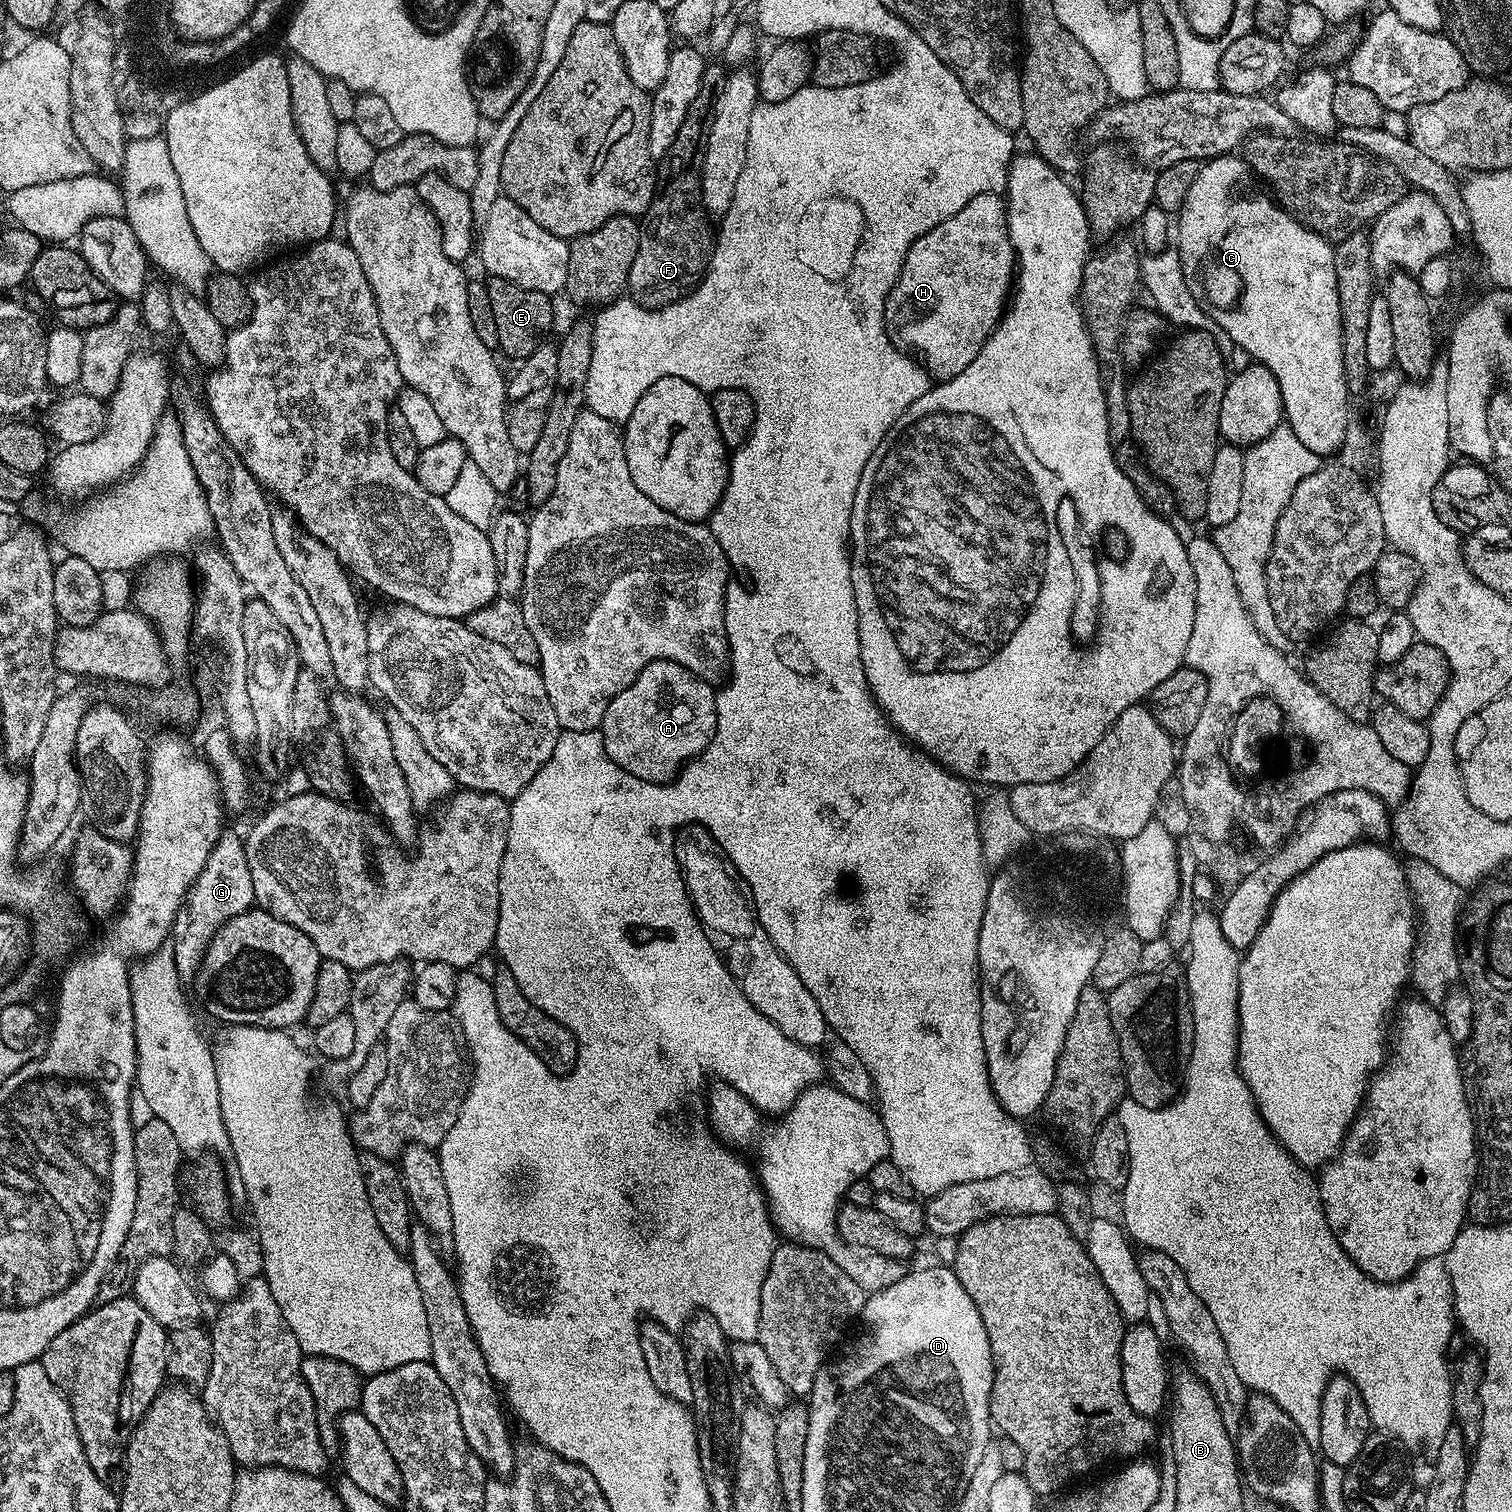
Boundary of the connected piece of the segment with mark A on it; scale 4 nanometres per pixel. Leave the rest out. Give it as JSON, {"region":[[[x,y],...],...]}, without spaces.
{"region":[[[655,660],[643,668],[638,674],[638,678],[634,678],[634,682],[630,686],[626,686],[626,690],[622,690],[622,694],[618,694],[618,698],[614,698],[614,702],[610,702],[610,706],[606,706],[606,714],[598,731],[604,737],[606,754],[619,768],[634,774],[634,778],[642,778],[646,782],[654,782],[655,784],[666,784],[675,781],[681,769],[689,762],[697,759],[700,753],[708,751],[708,743],[716,736],[716,692],[709,681],[702,679],[701,676],[694,675],[682,666],[678,666],[678,662]]]}

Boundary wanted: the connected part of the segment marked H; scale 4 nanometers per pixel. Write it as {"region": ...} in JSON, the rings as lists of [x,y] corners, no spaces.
{"region":[[[987,192],[970,198],[958,214],[910,246],[884,307],[888,336],[897,348],[911,353],[933,381],[962,374],[1000,323],[1016,271],[1005,197]]]}

